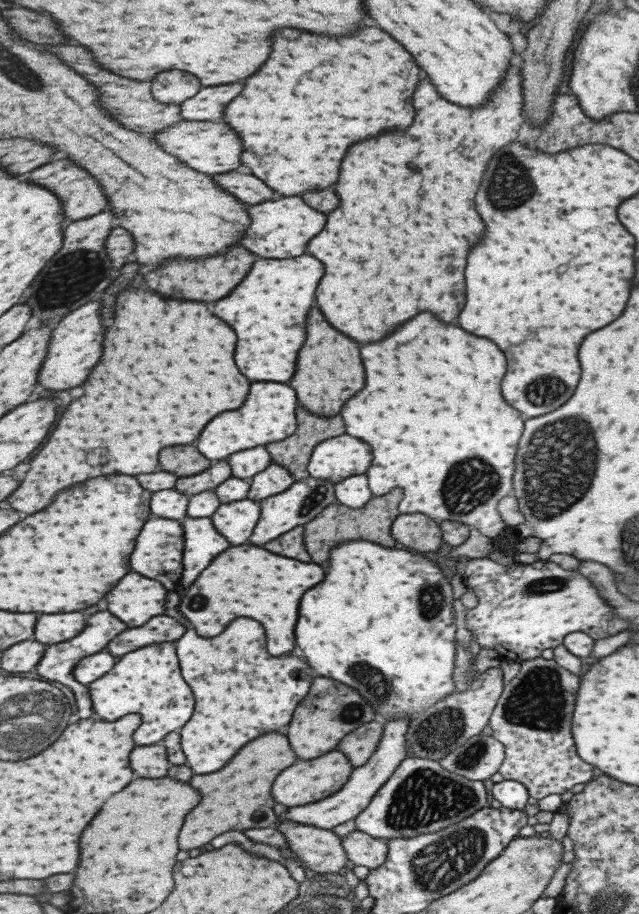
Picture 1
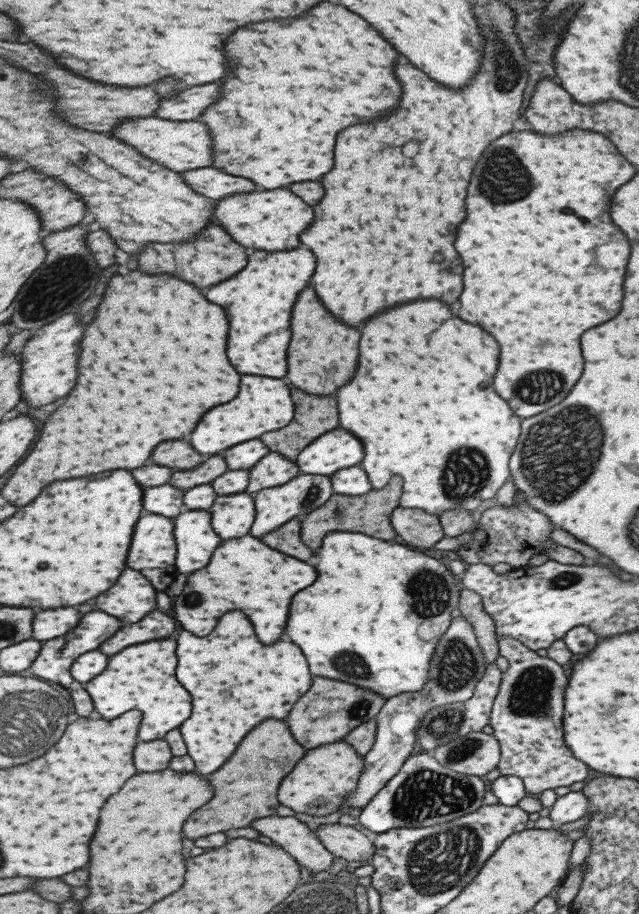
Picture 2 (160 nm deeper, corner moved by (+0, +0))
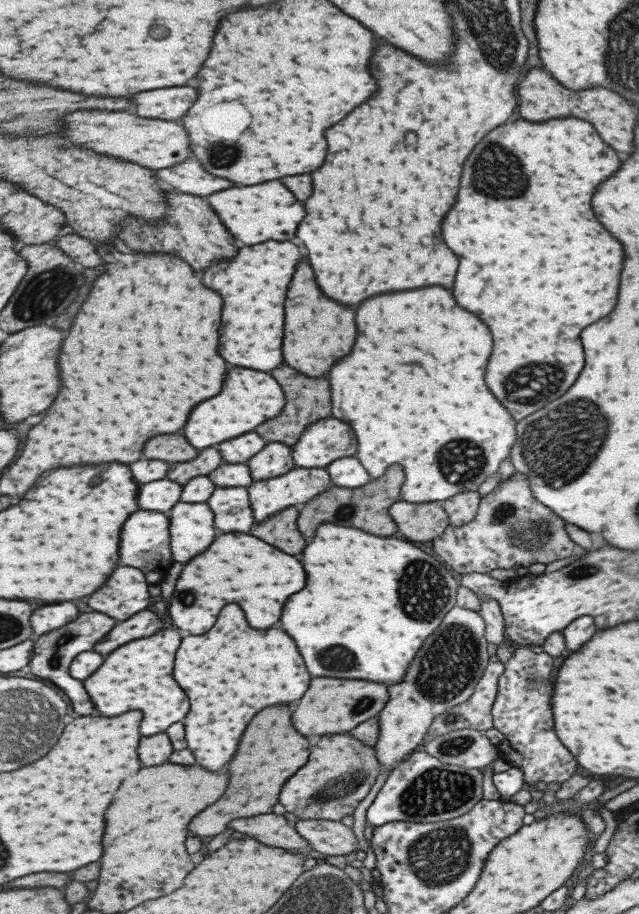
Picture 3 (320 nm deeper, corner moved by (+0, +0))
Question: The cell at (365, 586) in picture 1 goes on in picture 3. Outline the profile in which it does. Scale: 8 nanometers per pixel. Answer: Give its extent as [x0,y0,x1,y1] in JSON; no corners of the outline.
[279,522,457,687]

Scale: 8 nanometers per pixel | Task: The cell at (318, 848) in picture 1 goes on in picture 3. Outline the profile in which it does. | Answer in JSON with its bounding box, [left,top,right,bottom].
[227,814,310,856]

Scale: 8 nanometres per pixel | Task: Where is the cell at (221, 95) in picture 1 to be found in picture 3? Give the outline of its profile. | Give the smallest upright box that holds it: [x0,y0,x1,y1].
[131,86,195,121]

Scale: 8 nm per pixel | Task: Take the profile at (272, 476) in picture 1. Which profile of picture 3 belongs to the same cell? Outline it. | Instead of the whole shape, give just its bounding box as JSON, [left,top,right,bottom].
[245,442,294,481]

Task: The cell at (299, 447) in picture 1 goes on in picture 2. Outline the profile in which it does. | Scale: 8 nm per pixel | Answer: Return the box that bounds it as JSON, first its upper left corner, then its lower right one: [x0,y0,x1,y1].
[259,382,339,463]

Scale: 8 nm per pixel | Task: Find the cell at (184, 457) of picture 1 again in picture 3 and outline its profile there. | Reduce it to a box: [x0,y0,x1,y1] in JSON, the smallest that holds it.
[143,434,199,462]

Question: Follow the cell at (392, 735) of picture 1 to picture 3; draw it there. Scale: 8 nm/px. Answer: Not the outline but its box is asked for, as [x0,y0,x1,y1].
[373,606,489,770]

